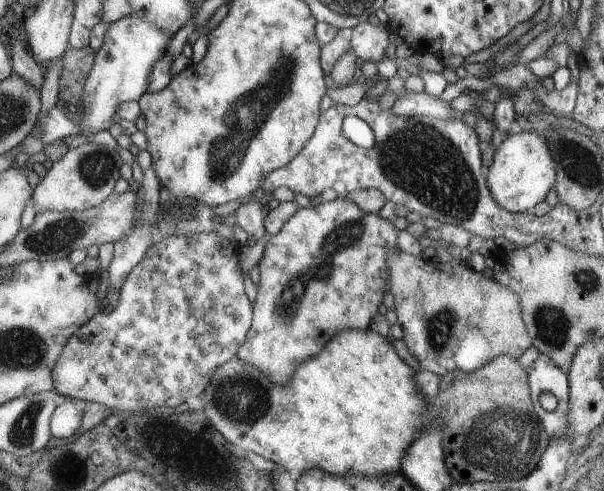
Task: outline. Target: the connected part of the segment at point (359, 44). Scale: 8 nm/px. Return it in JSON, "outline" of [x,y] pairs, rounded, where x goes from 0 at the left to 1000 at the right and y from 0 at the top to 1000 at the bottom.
{"outline":[[[593,47],[583,55],[579,77],[579,100],[589,116],[599,124],[624,128],[637,118],[641,98],[642,57],[637,51],[614,51],[611,47]]]}

